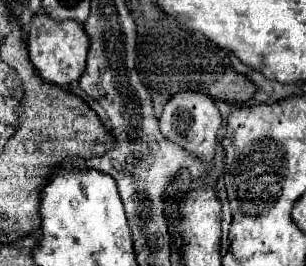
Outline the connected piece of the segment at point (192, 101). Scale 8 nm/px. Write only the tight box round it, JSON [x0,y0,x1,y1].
[159,90,221,164]

